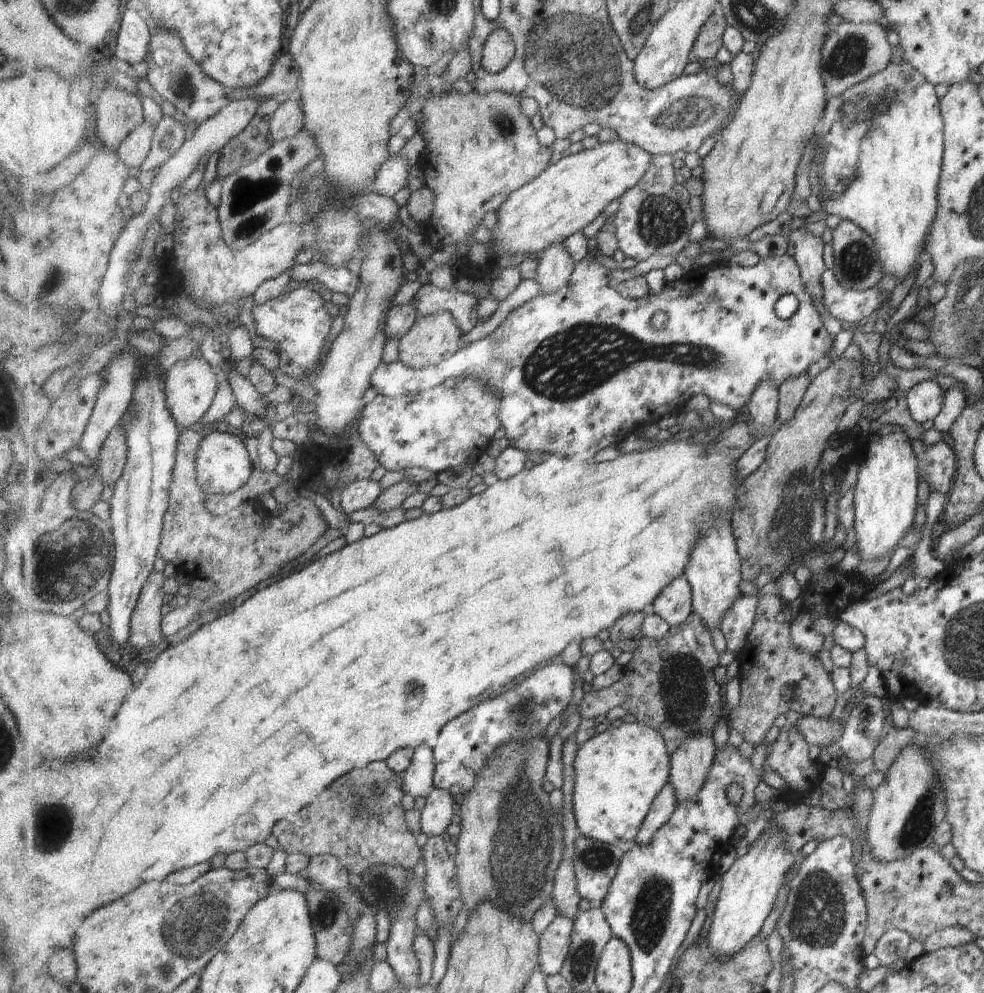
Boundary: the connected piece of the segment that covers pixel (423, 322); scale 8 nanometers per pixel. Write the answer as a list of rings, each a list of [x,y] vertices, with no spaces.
[[[439,311],[427,316],[419,315],[411,330],[400,338],[399,360],[414,369],[440,365],[463,348],[463,332],[451,313]]]

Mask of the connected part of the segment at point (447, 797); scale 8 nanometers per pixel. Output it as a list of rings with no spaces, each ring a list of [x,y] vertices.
[[[436,789],[426,797],[426,805],[422,809],[422,832],[428,838],[441,837],[446,834],[453,814],[458,813],[458,800],[448,790]]]

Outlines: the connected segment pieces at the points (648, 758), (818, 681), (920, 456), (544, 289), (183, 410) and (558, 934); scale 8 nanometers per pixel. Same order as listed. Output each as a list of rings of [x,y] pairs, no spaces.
[[[638,720],[597,733],[578,747],[574,761],[573,809],[583,836],[612,845],[635,842],[654,800],[670,780],[672,758],[663,735]]]
[[[777,595],[761,596],[756,610],[754,627],[747,644],[739,652],[740,704],[734,711],[727,711],[729,727],[739,731],[744,740],[756,746],[765,738],[766,730],[773,726],[775,718],[794,710],[808,717],[829,717],[837,694],[831,684],[830,673],[819,663],[817,654],[797,648],[792,639],[791,623],[776,622],[778,606],[785,601]]]
[[[908,440],[917,459],[918,476],[922,476],[929,488],[947,495],[956,471],[956,460],[952,449],[943,441],[932,445]]]
[[[559,243],[546,248],[541,253],[536,282],[539,292],[552,295],[565,288],[572,277],[576,261],[565,248],[564,243]]]
[[[201,356],[179,361],[165,372],[166,403],[182,429],[197,428],[201,418],[206,416],[218,393],[220,377],[221,375],[217,373],[215,368],[211,367],[209,362]]]
[[[559,915],[554,924],[540,934],[540,967],[547,975],[559,975],[571,950],[575,919]]]

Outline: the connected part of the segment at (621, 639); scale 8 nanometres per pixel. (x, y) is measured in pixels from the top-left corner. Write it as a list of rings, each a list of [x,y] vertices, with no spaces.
[[[630,612],[624,614],[609,630],[610,640],[621,651],[633,652],[643,640],[642,624],[648,612]]]

